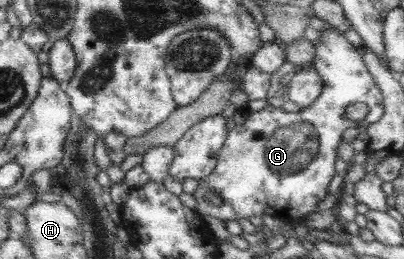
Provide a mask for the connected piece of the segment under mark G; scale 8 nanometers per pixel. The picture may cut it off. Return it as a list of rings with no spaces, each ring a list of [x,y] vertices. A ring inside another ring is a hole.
[[[330,25],[320,33],[318,42],[314,44],[311,66],[321,77],[321,92],[310,106],[291,114],[267,104],[259,112],[248,113],[247,119],[241,125],[235,125],[230,130],[226,144],[219,153],[218,165],[214,172],[200,180],[199,188],[193,194],[198,203],[197,209],[204,216],[211,215],[224,221],[236,220],[245,225],[249,216],[261,218],[263,215],[269,215],[281,217],[285,222],[303,220],[307,214],[315,212],[315,204],[326,195],[327,185],[335,174],[333,162],[338,158],[336,148],[341,141],[343,130],[377,122],[381,117],[382,96],[364,65],[359,49],[349,44],[349,41]],[[356,102],[364,104],[368,114],[361,121],[348,120],[343,116],[343,111]],[[210,190],[222,196],[224,201],[219,206],[210,203]]]

